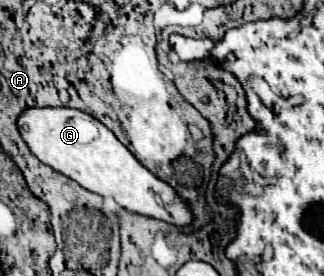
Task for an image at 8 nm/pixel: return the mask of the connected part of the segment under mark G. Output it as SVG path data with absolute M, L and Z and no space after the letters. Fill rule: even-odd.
M35 107L27 109L19 117L17 125L21 129L21 137L39 161L77 181L83 189L101 197L111 197L117 205L131 213L161 219L175 227L187 227L193 223L195 217L187 201L169 183L145 169L135 155L93 115L69 107Z

